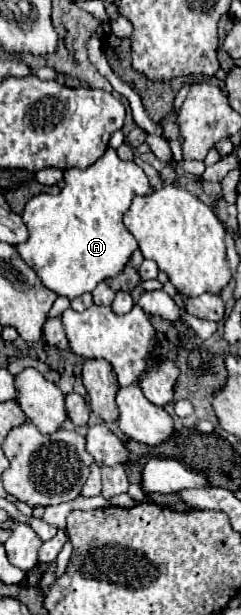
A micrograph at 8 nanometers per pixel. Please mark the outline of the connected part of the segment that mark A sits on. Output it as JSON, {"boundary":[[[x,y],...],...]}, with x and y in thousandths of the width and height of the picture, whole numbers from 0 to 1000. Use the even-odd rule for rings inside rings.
{"boundary":[[[452,239],[361,275],[278,275],[270,304],[245,317],[170,314],[104,333],[95,359],[112,363],[120,389],[71,408],[145,437],[178,463],[237,480],[311,486],[378,476],[444,450],[494,447],[544,421],[568,392],[502,356],[560,317],[627,314],[635,304],[602,278],[552,262],[494,259],[485,246]]]}

